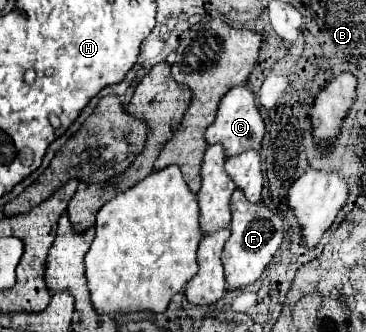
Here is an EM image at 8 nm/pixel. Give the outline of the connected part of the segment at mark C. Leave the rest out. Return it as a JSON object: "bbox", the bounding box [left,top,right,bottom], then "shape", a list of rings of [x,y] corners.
{"bbox":[205,85,265,157],"shape":[[[239,85],[239,87],[231,89],[221,99],[219,109],[217,109],[217,117],[209,125],[209,129],[205,131],[205,141],[207,141],[207,145],[221,143],[225,155],[233,157],[233,155],[239,155],[239,153],[243,153],[247,149],[259,149],[263,133],[265,133],[265,123],[261,119],[259,109],[255,107],[255,97],[253,97],[253,93],[251,93],[251,89],[247,85]]]}

